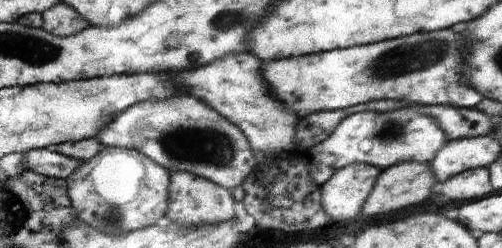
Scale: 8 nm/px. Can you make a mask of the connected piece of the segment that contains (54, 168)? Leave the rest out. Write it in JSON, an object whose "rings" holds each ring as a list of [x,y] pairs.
{"rings":[[[53,148],[28,152],[26,163],[27,174],[38,173],[56,179],[68,179],[83,166],[83,161],[57,152]]]}

